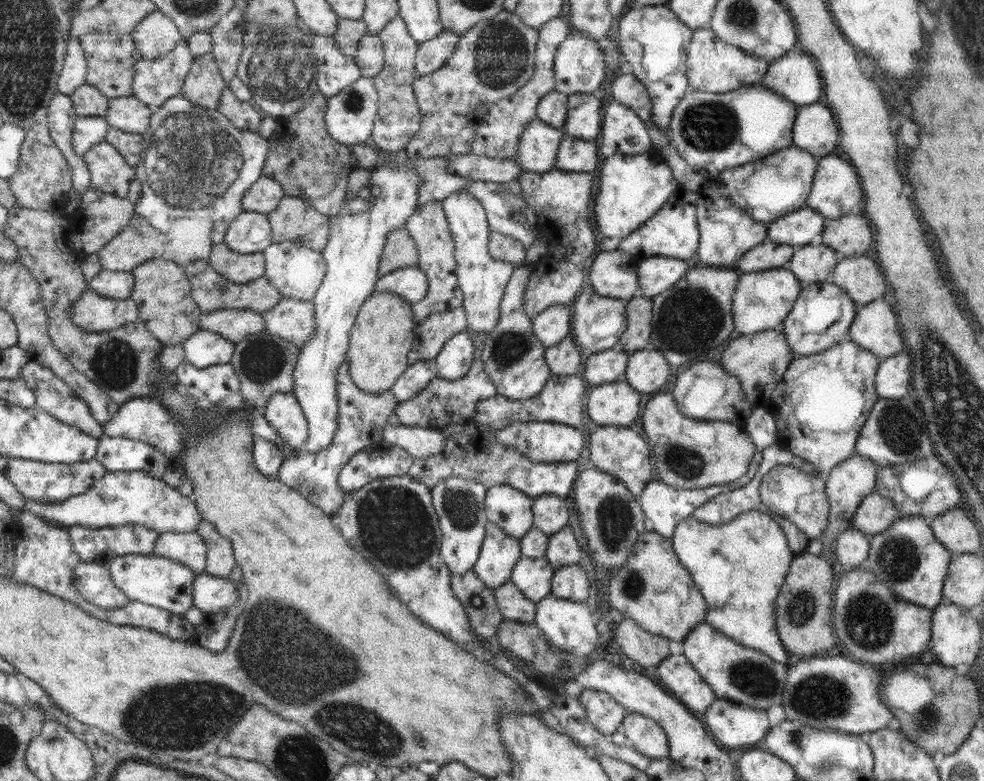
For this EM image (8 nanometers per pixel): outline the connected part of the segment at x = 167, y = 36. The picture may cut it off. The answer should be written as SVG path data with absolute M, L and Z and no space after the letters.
M158 9L140 20L130 36L137 43L139 54L148 59L166 55L182 38L174 21Z

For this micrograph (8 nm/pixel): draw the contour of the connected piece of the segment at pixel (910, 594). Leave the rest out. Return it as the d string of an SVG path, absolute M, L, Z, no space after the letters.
M904 516L878 534L866 536L870 552L864 565L876 578L886 584L902 600L933 610L944 602L943 584L948 575L952 553L940 544L922 516Z

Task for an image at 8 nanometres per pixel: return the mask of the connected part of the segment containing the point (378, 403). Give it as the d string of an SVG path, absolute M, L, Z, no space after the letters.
M344 362L338 369L338 412L339 428L332 438L332 444L318 452L306 452L305 449L288 453L276 476L284 484L298 491L306 500L319 508L324 514L332 517L344 502L346 492L338 485L338 474L348 460L362 448L370 446L375 440L381 441L383 429L388 424L388 416L396 409L397 402L391 390L372 394L354 384L350 377L350 364Z

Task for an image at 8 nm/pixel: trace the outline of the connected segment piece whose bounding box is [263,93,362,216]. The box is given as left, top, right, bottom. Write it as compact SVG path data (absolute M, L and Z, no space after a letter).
M315 93L300 111L282 118L278 129L267 139L269 151L263 174L276 179L284 194L308 201L312 208L325 215L336 215L346 200L350 174L362 168L349 146L336 142L326 128L325 112L328 98Z

